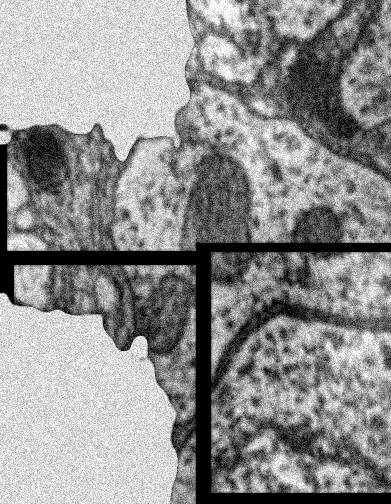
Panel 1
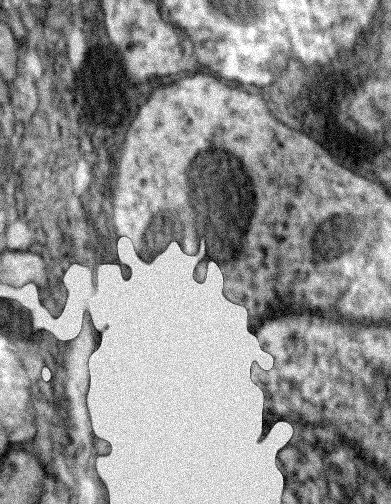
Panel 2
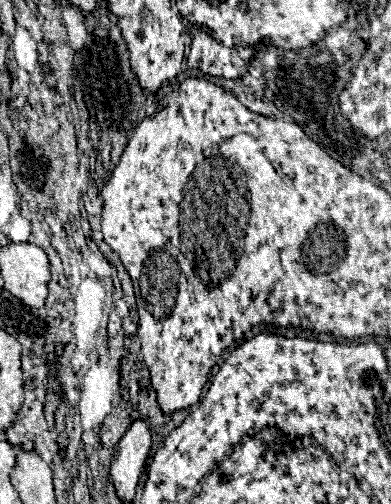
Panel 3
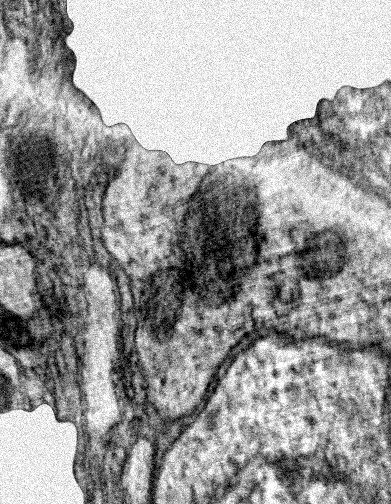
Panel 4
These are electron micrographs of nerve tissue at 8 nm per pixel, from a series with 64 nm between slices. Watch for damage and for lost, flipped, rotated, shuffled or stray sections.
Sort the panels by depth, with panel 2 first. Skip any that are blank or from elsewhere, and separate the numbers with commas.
2, 3, 1, 4

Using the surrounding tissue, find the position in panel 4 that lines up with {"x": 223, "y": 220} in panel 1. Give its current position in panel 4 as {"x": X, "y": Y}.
{"x": 231, "y": 232}

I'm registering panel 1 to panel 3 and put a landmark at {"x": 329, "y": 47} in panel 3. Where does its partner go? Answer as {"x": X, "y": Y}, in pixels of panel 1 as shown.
{"x": 335, "y": 39}

